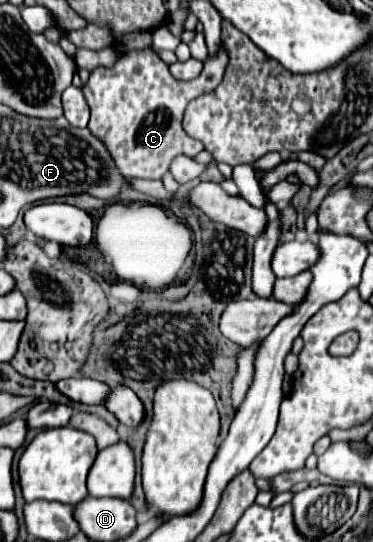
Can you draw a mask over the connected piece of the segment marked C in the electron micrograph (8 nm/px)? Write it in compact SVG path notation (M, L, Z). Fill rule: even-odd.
M153 50L123 52L111 68L99 66L91 70L83 94L91 108L89 130L97 136L111 154L117 170L123 176L137 176L147 180L161 180L177 154L197 156L203 144L185 134L181 120L187 104L211 90L221 82L227 66L225 50L215 58L207 58L199 78L179 82Z

